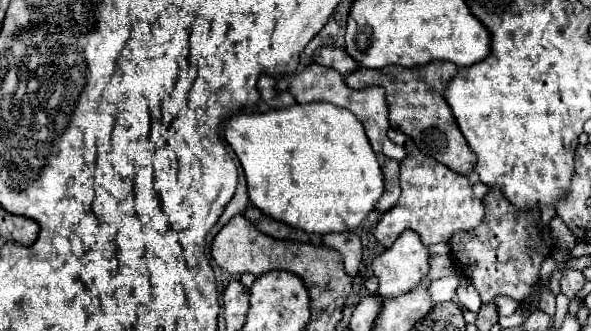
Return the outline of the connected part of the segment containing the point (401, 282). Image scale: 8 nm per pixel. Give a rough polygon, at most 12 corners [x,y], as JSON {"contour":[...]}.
{"contour":[[403,231],[373,259],[379,295],[413,291],[429,273],[429,249]]}

